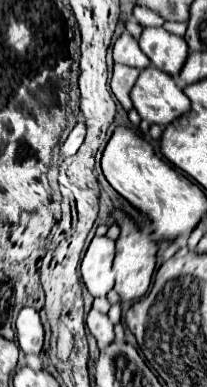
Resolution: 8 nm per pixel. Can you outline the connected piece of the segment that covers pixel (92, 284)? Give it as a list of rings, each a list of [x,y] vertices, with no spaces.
[[[94,236],[82,260],[82,278],[92,296],[106,296],[114,288],[112,260],[114,240],[108,236]]]

